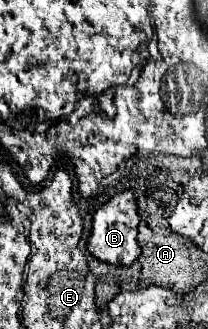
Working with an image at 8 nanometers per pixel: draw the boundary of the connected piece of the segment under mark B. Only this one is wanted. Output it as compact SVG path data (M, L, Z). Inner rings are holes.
M131 190L115 194L107 204L103 204L93 218L93 232L89 238L89 250L95 258L105 260L115 266L129 266L141 254L141 246L137 242L137 226L141 222L137 198Z

